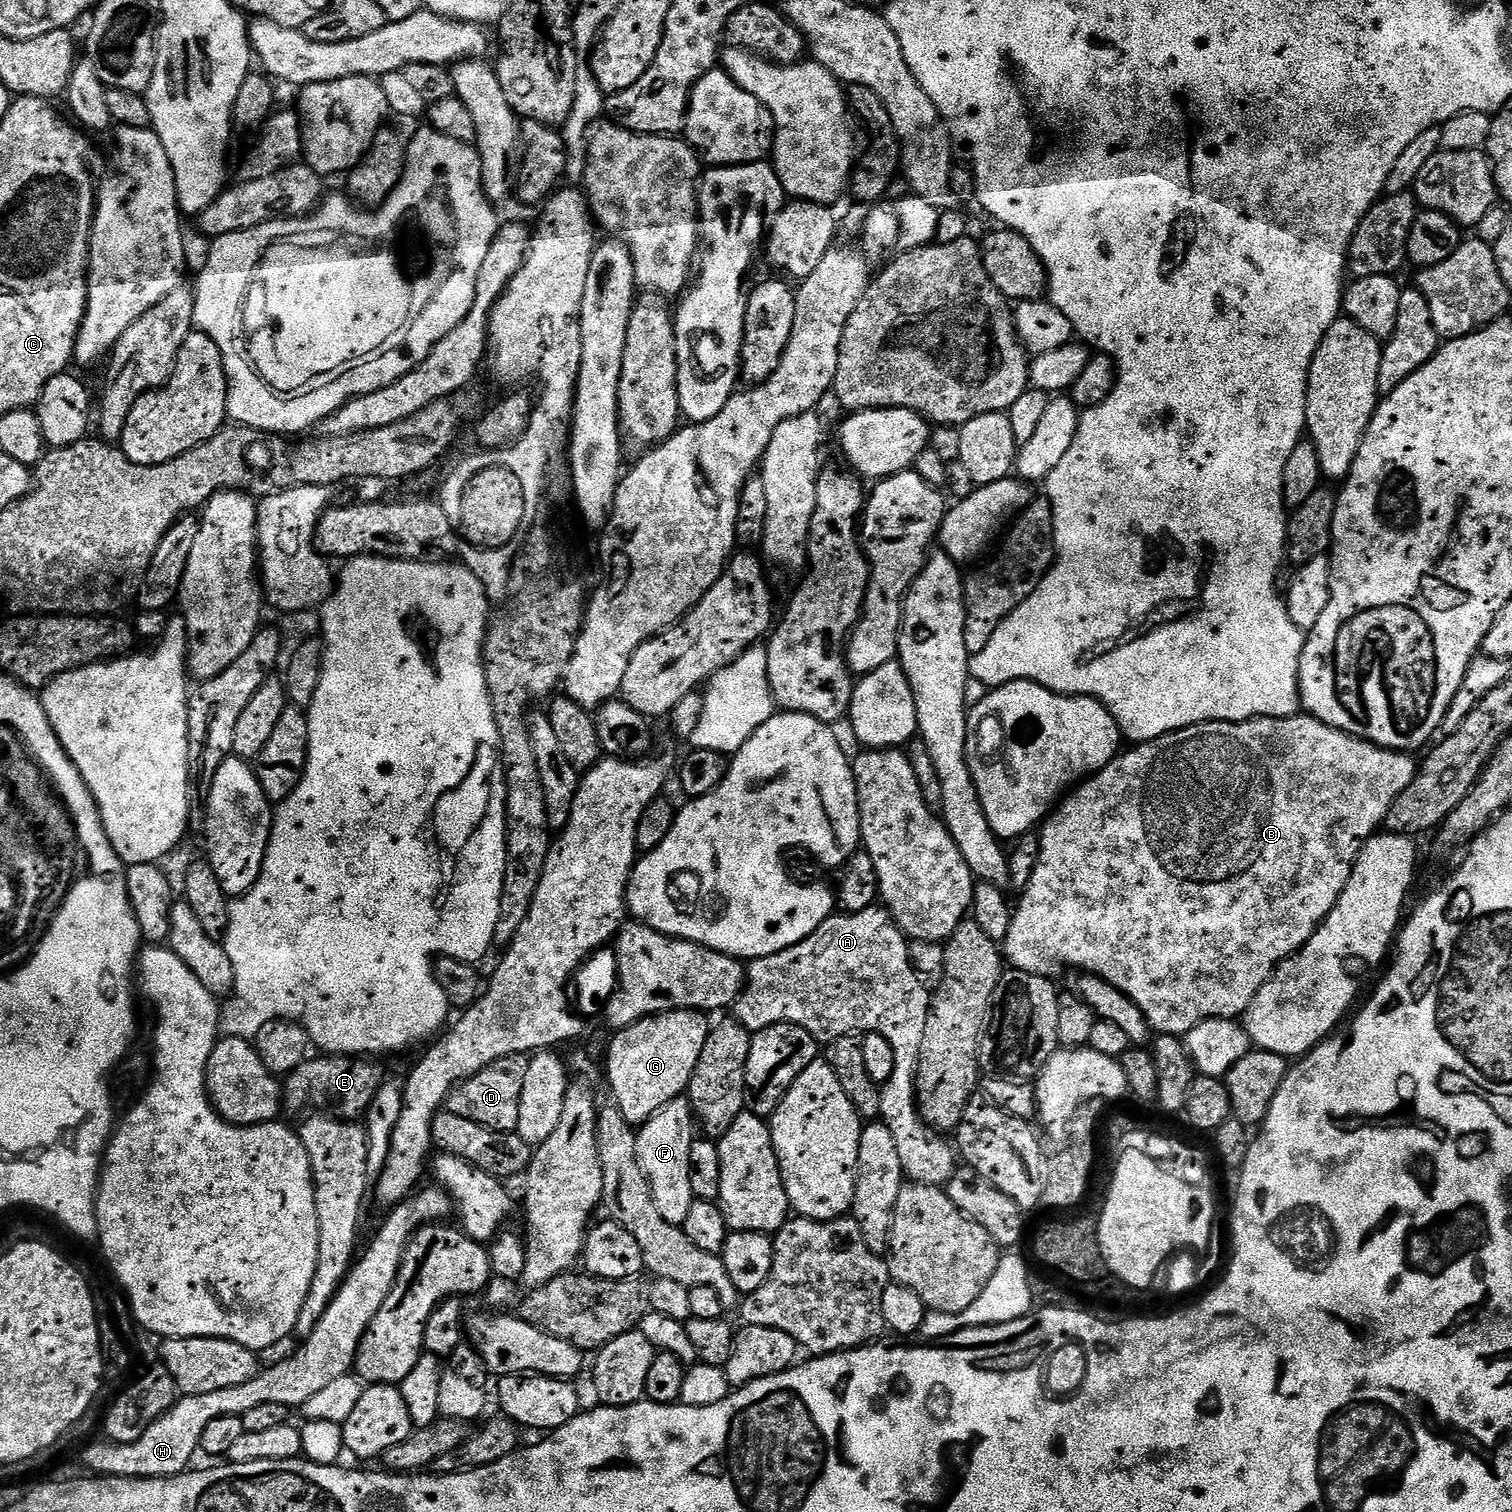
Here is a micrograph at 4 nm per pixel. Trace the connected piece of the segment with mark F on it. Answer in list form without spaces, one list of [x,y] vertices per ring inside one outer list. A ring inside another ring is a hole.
[[[687,1099],[672,1100],[658,1114],[654,1114],[636,1132],[637,1154],[641,1168],[648,1179],[649,1188],[652,1191],[653,1204],[658,1208],[661,1218],[666,1223],[683,1226],[686,1222],[686,1214],[690,1214],[690,1206],[693,1202],[693,1194],[690,1190],[690,1146],[694,1139],[694,1117],[692,1106]]]

